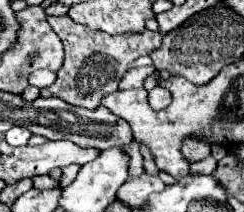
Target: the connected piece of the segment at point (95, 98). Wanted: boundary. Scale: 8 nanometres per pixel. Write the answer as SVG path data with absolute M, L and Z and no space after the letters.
M49 16L49 24L63 42L65 62L57 72L57 80L49 88L43 88L43 98L55 96L73 106L81 106L87 110L99 108L103 96L117 90L121 76L129 68L129 62L133 62L139 56L147 56L147 52L159 48L161 44L161 34L151 30L127 32L121 36L107 36L105 32L91 30L69 16L63 16L63 18Z

